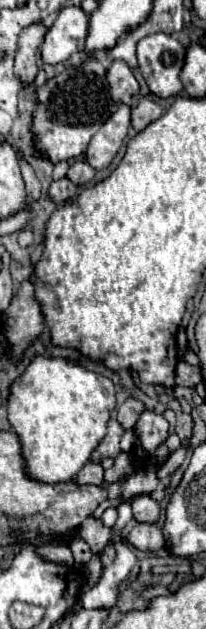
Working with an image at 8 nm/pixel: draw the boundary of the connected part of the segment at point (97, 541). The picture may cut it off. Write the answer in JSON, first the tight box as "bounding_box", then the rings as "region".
{"bounding_box":[78,517,112,547],"region":[[[88,517],[78,531],[78,537],[82,537],[90,547],[106,547],[112,539],[112,529],[104,527],[98,519]]]}

